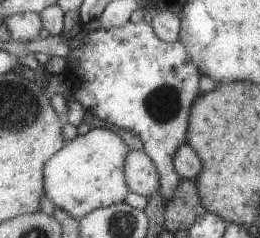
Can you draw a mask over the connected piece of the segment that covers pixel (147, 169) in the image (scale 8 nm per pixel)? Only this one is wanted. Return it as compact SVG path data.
M131 150L125 165L130 191L150 197L161 191L161 175L156 162L145 150Z

